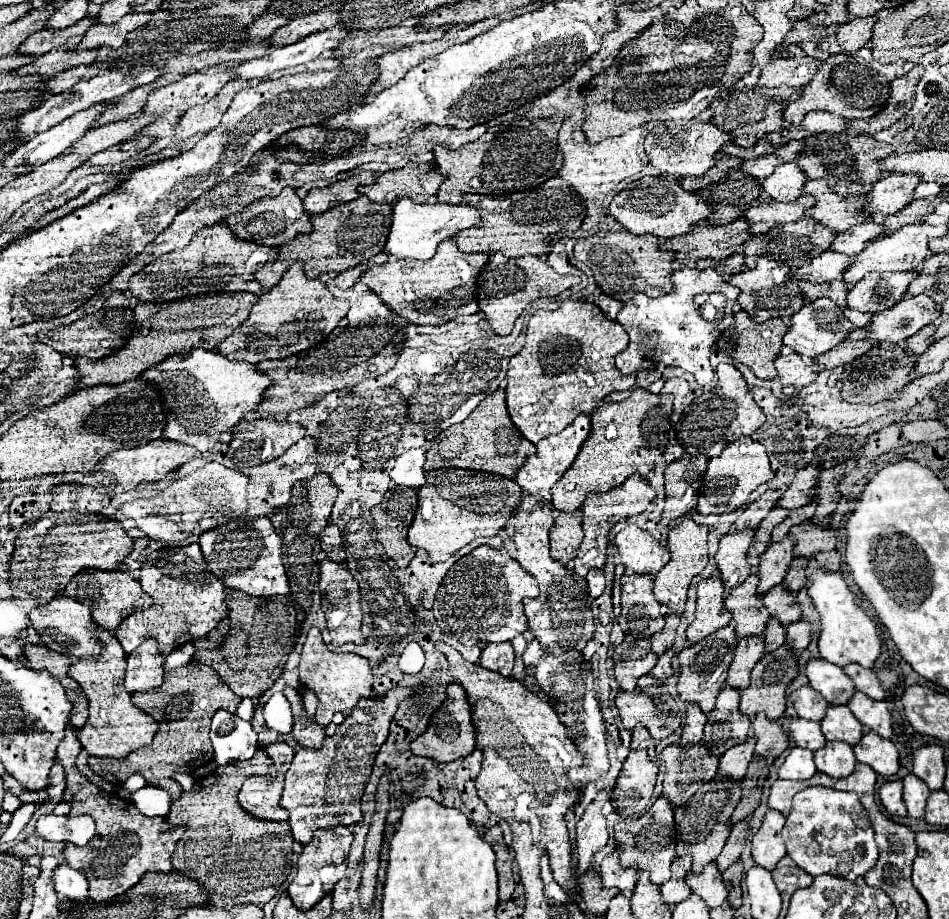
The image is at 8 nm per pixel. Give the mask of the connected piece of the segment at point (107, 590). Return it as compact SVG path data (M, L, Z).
M97 570L97 572L79 574L67 584L63 594L69 598L75 598L79 602L91 604L95 622L107 630L115 630L127 616L131 616L137 610L145 610L151 606L151 598L143 592L141 584L137 580L133 580L127 572L119 572L119 570L115 570L115 572Z

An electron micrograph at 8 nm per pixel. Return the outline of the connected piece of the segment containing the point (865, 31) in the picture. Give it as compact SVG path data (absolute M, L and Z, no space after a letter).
M867 16L867 18L853 18L851 22L843 24L837 28L837 42L845 52L855 52L863 48L871 40L871 32L875 26L877 18Z

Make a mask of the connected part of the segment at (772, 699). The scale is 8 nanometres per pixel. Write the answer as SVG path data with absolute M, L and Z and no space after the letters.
M781 646L777 648L775 652L767 652L753 668L753 674L751 674L751 684L741 690L741 712L743 714L759 714L759 712L765 712L769 720L779 720L785 712L785 690L787 690L787 684L793 682L797 676L799 676L799 666L797 666L797 656L799 656L799 650L793 650L789 646Z

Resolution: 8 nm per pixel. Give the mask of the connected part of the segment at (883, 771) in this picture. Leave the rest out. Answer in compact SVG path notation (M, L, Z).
M867 732L853 750L857 762L871 766L881 776L893 776L899 770L899 752L895 744L891 740L875 736L875 732Z

